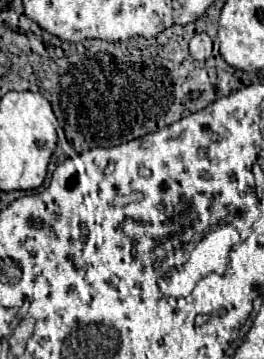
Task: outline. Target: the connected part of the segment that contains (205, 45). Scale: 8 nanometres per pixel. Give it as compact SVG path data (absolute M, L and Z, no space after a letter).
M206 32L202 34L196 34L192 40L190 40L190 54L196 58L196 60L206 60L210 54L212 54L212 40Z

